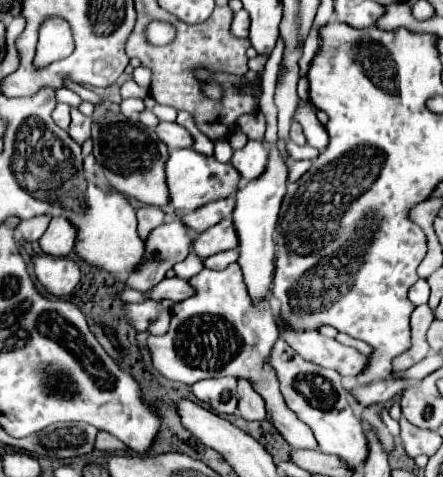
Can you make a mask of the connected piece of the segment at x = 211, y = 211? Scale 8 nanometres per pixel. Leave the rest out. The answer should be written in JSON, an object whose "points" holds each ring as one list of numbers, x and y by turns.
{"points":[[234,196,222,198,222,200,214,200,214,202,208,202,208,206,202,206,198,210,192,210,192,212,184,214,180,220,182,220,184,226,188,226,190,232,198,234,198,232,218,224,220,220,230,218,230,214,234,210,234,202,236,202]]}

